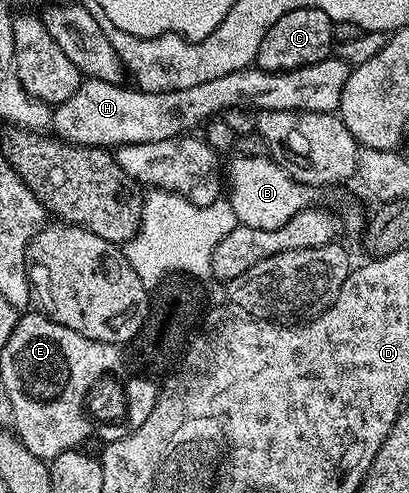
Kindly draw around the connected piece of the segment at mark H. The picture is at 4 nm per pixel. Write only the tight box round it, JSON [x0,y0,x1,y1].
[52,58,351,150]

